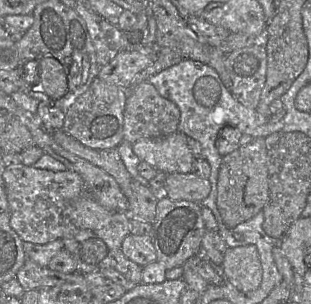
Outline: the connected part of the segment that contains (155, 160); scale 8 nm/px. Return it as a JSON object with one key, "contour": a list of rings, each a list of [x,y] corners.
{"contour":[[[175,132],[162,138],[142,139],[132,145],[133,153],[158,172],[192,173],[194,156],[187,145],[187,138]]]}

